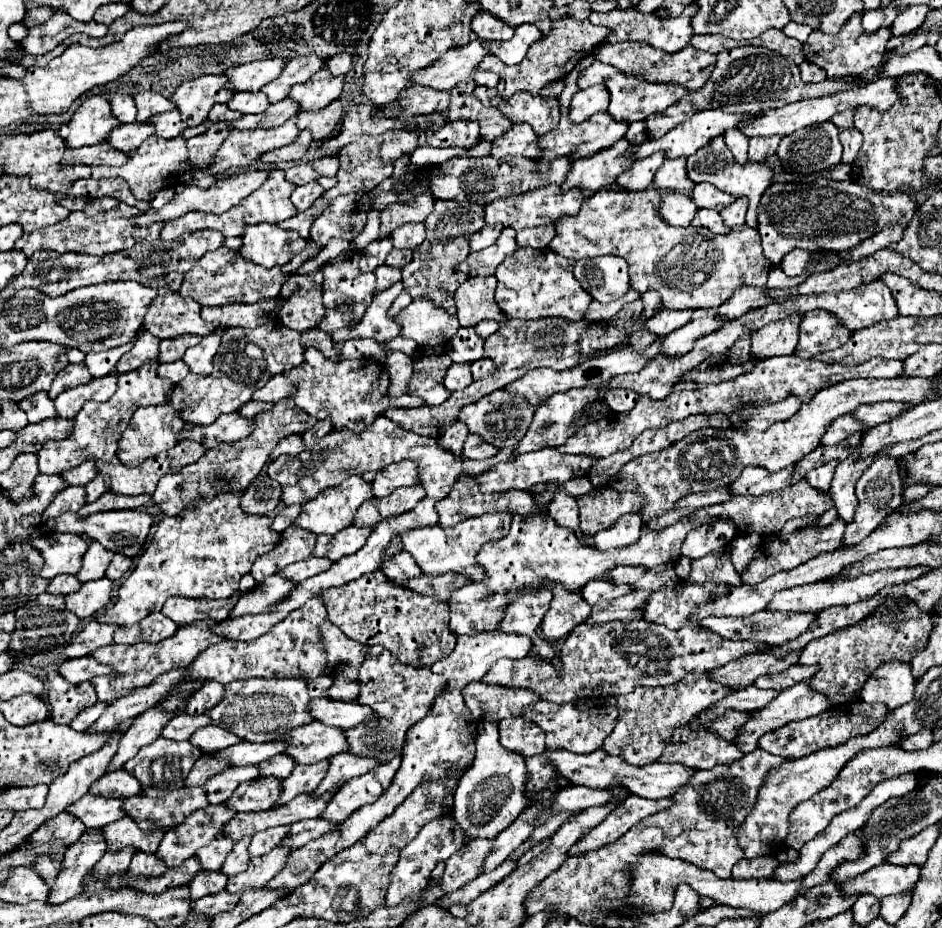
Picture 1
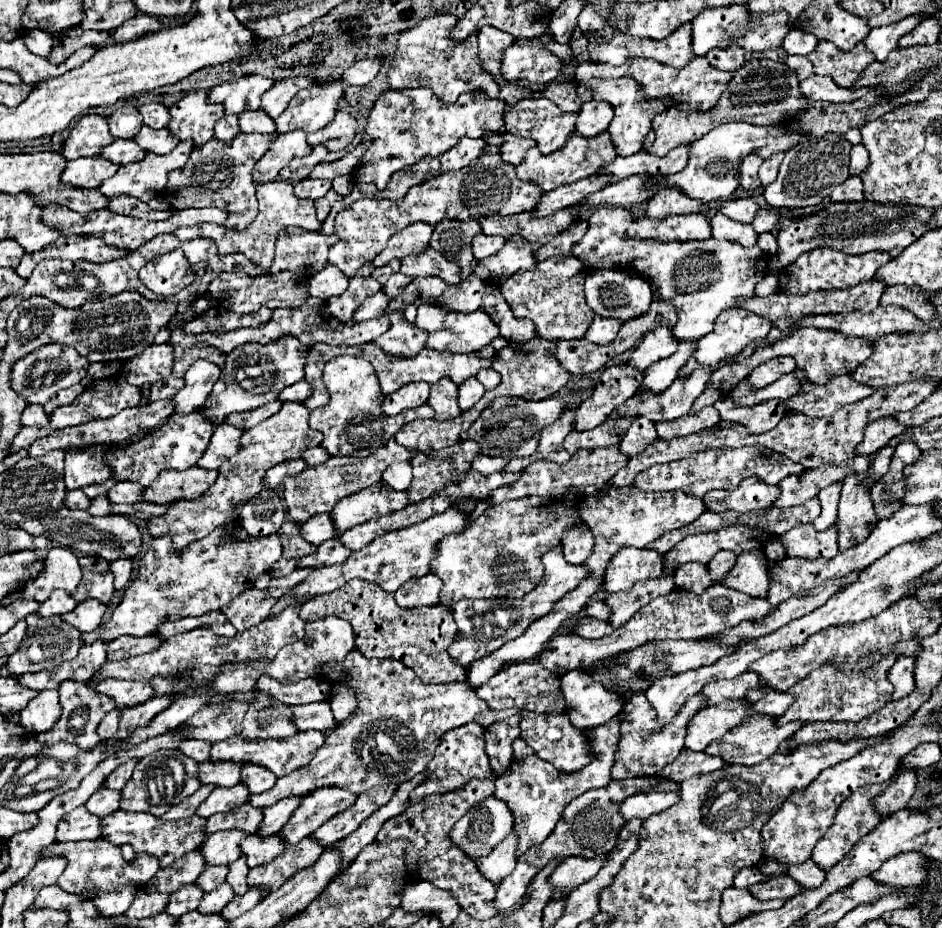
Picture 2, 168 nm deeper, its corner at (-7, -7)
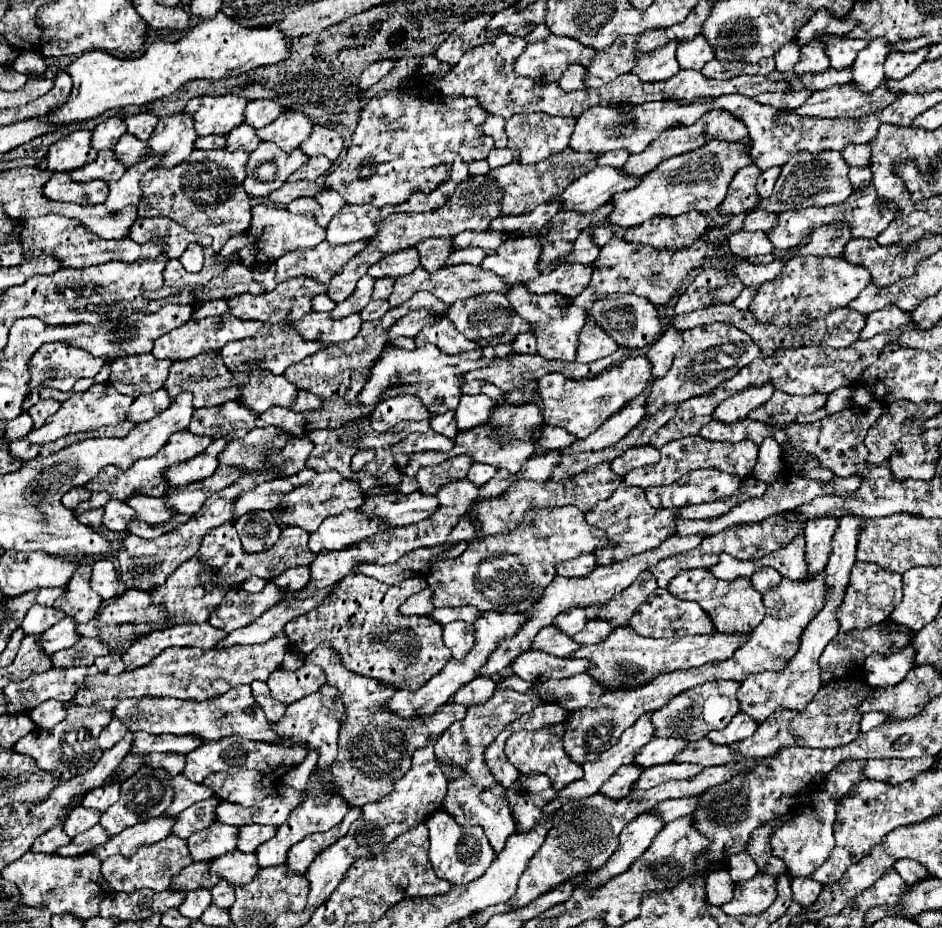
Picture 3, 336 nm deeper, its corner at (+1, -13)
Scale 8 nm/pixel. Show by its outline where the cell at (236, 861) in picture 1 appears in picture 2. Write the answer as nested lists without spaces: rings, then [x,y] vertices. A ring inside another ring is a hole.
[[[241,856],[239,860],[235,860],[229,866],[227,882],[231,884],[231,888],[235,890],[235,894],[243,894],[245,892],[245,888],[247,888],[247,874],[249,874],[249,868],[245,864],[245,856]]]

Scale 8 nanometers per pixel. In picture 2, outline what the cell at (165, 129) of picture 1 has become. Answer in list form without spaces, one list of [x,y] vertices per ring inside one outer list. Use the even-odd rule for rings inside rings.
[[[143,126],[141,132],[135,136],[135,142],[137,142],[141,148],[145,148],[147,152],[169,154],[169,152],[179,144],[179,138],[173,136],[169,128],[155,130],[155,128]]]

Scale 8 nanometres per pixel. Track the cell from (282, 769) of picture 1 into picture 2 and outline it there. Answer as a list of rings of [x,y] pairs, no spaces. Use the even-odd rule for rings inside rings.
[[[247,764],[241,770],[241,778],[249,786],[251,794],[261,794],[261,792],[273,788],[273,784],[277,782],[277,776],[273,776],[273,772],[269,772],[269,768],[259,766],[259,764]]]

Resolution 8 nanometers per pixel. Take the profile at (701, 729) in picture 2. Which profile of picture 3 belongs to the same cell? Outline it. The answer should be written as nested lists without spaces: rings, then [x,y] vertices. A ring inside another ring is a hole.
[[[651,738],[643,748],[639,748],[635,752],[635,766],[651,768],[657,764],[665,764],[673,758],[673,754],[677,754],[677,750],[685,748],[685,738]]]

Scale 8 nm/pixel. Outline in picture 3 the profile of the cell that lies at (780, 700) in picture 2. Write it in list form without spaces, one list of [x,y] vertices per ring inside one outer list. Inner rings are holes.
[[[735,714],[735,718],[729,722],[727,728],[723,730],[715,730],[715,732],[709,732],[707,738],[713,742],[713,744],[731,744],[731,742],[737,742],[737,740],[745,740],[749,736],[753,736],[753,732],[757,730],[757,722],[753,722],[753,718],[747,718],[747,714]]]

